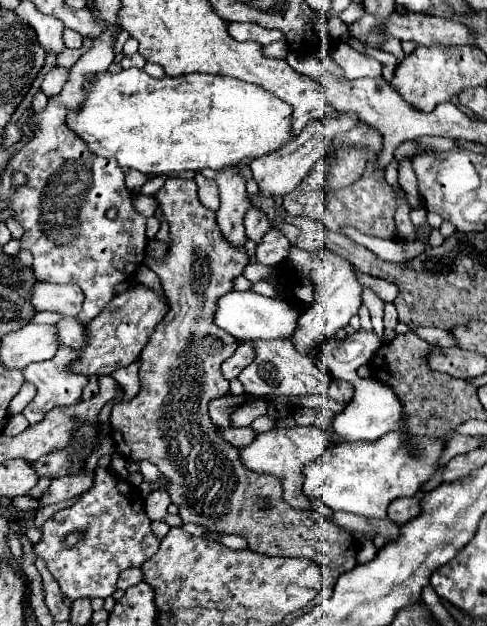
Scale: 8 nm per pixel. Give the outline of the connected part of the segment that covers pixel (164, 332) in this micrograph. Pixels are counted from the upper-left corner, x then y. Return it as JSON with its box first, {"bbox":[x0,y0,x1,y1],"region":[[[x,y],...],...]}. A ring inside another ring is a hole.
{"bbox":[111,178,357,582],"region":[[[167,178],[163,188],[155,194],[155,200],[161,206],[161,212],[165,220],[169,222],[171,232],[171,246],[169,254],[163,261],[156,261],[146,255],[144,262],[159,278],[161,286],[165,290],[165,296],[169,300],[169,312],[163,318],[161,326],[155,328],[151,334],[147,346],[139,354],[139,382],[141,390],[131,400],[121,400],[113,404],[111,410],[111,428],[113,428],[113,440],[117,446],[117,452],[129,460],[143,460],[147,458],[153,462],[161,474],[165,474],[171,482],[167,488],[171,502],[179,508],[179,516],[183,524],[193,522],[199,524],[211,532],[217,534],[237,534],[247,540],[249,550],[257,554],[273,554],[273,556],[287,556],[293,554],[295,546],[291,542],[315,542],[315,558],[317,564],[323,568],[323,574],[329,582],[335,582],[341,574],[353,570],[357,566],[357,550],[355,550],[355,538],[353,532],[331,524],[325,520],[319,512],[313,510],[297,510],[291,508],[283,500],[283,488],[275,476],[267,474],[255,474],[241,466],[237,448],[229,446],[211,424],[211,418],[207,414],[207,402],[213,398],[221,398],[229,392],[229,382],[221,376],[221,364],[227,360],[235,348],[233,336],[225,334],[225,330],[217,328],[213,322],[215,314],[215,302],[223,294],[231,292],[231,280],[243,272],[243,268],[249,264],[249,256],[245,248],[233,246],[219,230],[215,212],[205,208],[197,198],[197,184],[195,180],[183,180],[183,178]],[[203,336],[217,336],[223,340],[225,348],[217,356],[209,356],[201,348]],[[261,498],[269,500],[267,508],[261,508]]]}

